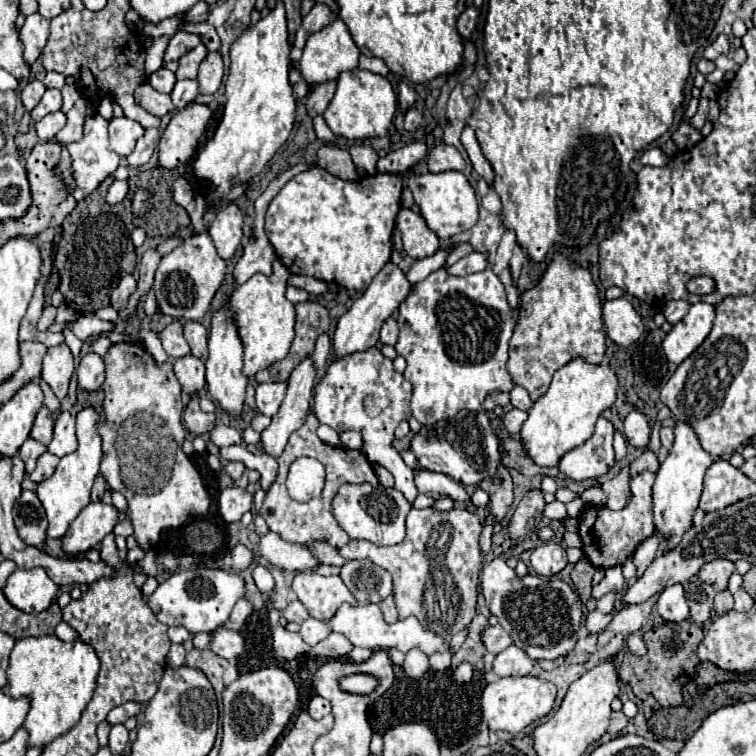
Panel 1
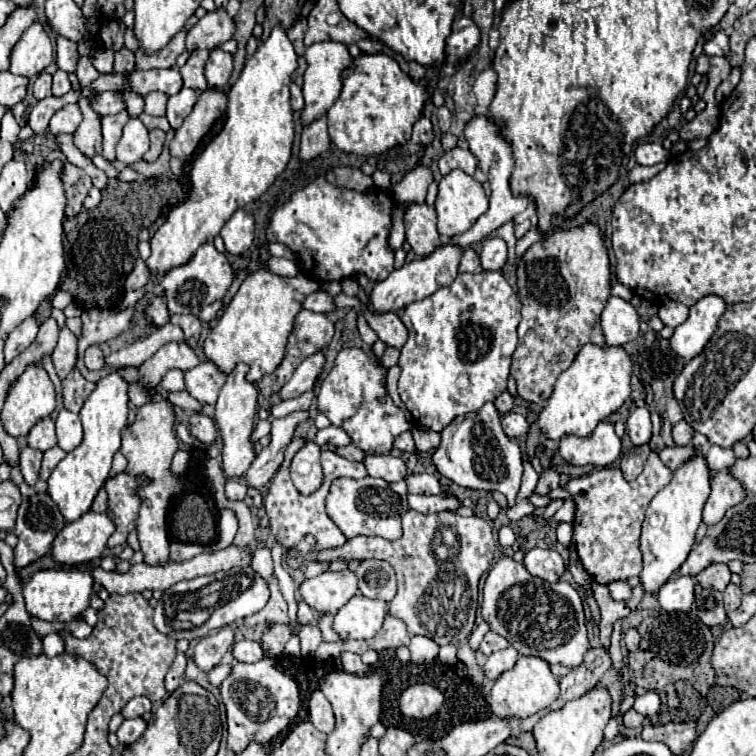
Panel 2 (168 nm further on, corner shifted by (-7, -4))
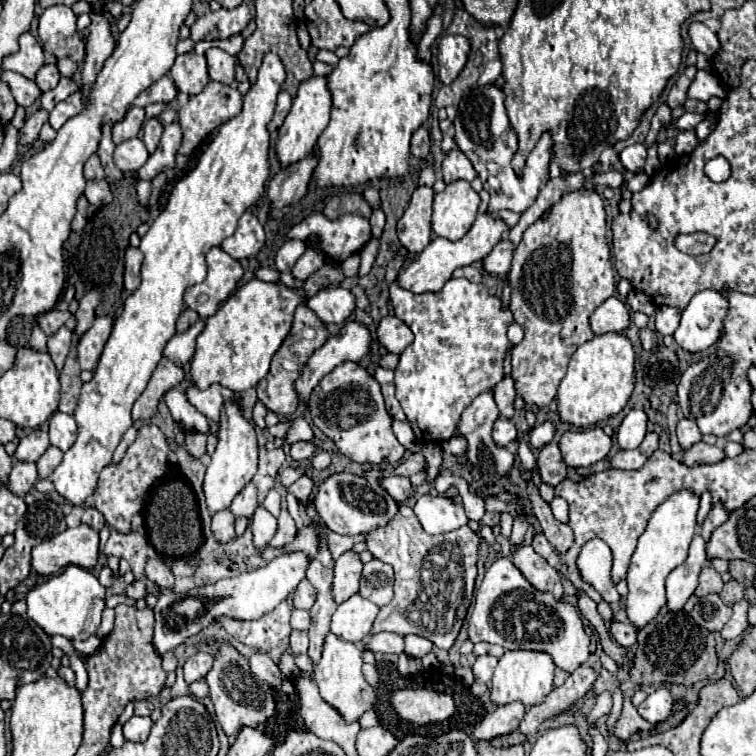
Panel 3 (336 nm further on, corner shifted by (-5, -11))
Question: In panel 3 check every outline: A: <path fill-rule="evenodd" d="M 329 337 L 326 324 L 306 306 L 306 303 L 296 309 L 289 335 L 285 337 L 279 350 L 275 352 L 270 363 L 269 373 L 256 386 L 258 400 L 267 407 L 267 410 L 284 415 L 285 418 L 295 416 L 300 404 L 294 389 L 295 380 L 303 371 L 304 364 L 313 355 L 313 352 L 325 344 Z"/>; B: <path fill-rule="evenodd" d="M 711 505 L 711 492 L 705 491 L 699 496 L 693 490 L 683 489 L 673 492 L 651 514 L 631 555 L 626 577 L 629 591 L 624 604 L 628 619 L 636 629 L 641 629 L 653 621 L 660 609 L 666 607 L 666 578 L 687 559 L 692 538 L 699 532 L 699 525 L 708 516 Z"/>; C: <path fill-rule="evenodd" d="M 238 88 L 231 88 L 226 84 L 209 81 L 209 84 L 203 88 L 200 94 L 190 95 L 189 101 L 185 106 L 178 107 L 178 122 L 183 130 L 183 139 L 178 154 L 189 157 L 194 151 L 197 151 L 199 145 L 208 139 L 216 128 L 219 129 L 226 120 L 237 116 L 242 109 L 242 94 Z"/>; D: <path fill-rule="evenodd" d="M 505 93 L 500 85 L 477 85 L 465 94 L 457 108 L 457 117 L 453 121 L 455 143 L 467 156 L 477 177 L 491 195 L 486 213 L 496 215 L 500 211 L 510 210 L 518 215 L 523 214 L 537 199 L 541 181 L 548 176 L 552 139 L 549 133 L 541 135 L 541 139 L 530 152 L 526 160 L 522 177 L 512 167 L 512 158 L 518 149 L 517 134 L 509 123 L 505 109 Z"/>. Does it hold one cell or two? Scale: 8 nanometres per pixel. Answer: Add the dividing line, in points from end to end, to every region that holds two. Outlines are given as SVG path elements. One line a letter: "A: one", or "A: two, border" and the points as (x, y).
A: one
B: two, border (700, 496), (696, 513), (698, 525)
C: one
D: one

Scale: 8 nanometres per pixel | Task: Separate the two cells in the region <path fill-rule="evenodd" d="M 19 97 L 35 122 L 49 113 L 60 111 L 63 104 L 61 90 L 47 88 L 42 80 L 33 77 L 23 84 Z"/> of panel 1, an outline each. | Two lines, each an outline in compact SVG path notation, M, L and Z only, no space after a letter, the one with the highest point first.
M30 78L27 83L23 84L22 91L20 93L20 99L24 105L24 109L31 113L34 107L38 105L40 99L42 99L44 92L46 92L47 87L43 85L42 80L36 78Z
M47 88L46 92L38 105L34 107L34 110L30 113L31 117L35 122L42 119L42 117L49 115L49 113L56 113L56 111L60 111L63 104L63 98L61 95L61 90Z

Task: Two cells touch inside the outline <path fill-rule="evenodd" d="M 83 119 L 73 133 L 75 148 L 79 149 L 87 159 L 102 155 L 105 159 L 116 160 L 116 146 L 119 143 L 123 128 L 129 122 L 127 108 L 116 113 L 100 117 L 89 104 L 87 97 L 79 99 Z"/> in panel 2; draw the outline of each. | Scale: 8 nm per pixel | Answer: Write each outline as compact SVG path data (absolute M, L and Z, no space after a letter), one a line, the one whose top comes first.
M82 95L78 104L81 108L83 119L75 133L73 133L75 148L79 149L80 153L87 159L94 159L96 156L102 155L100 115L94 111L87 97Z
M127 108L116 113L116 115L100 117L102 128L102 157L112 161L116 160L116 146L121 139L123 128L129 120L130 116Z

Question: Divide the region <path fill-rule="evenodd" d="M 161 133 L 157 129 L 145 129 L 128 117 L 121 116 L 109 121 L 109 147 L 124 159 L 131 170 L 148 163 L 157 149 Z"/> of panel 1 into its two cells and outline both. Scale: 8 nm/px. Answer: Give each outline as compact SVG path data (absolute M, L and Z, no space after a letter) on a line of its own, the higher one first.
M121 116L109 121L109 147L117 156L124 159L145 134L144 127L128 117Z
M158 128L145 129L145 134L136 142L132 153L129 153L129 155L124 158L125 163L127 163L131 170L136 170L145 163L148 163L153 151L157 149L159 136L161 136L161 133Z

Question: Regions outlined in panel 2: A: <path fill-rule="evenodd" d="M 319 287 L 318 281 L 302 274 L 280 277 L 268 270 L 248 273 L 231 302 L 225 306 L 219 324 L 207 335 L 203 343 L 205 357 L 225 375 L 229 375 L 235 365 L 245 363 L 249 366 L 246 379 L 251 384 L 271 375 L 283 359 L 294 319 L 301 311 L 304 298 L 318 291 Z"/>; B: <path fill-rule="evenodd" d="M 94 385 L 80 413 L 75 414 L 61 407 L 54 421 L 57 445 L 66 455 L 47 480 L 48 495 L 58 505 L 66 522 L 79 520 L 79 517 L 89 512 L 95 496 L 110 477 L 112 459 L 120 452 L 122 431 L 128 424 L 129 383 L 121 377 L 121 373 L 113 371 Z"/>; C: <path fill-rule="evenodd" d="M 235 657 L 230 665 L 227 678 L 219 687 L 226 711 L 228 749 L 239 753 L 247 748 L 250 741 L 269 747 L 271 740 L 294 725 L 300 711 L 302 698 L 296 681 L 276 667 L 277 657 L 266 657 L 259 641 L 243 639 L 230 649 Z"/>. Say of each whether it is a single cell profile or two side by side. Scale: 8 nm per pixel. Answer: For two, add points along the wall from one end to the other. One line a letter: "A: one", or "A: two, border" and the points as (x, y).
A: one
B: two, border (78, 413), (82, 438), (78, 445), (66, 453)
C: two, border (266, 657), (253, 663), (235, 660)

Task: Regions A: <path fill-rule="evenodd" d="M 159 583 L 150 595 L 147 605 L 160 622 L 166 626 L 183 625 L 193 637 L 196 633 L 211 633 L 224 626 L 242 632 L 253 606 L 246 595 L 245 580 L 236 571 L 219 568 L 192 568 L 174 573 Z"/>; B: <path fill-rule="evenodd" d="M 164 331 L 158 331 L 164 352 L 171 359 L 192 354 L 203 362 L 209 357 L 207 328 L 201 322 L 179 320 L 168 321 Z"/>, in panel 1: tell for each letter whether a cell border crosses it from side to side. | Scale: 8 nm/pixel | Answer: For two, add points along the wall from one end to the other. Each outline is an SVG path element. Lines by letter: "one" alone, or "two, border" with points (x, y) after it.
A: two, border (244, 596), (233, 605), (224, 625)
B: two, border (183, 322), (183, 336), (191, 353)

